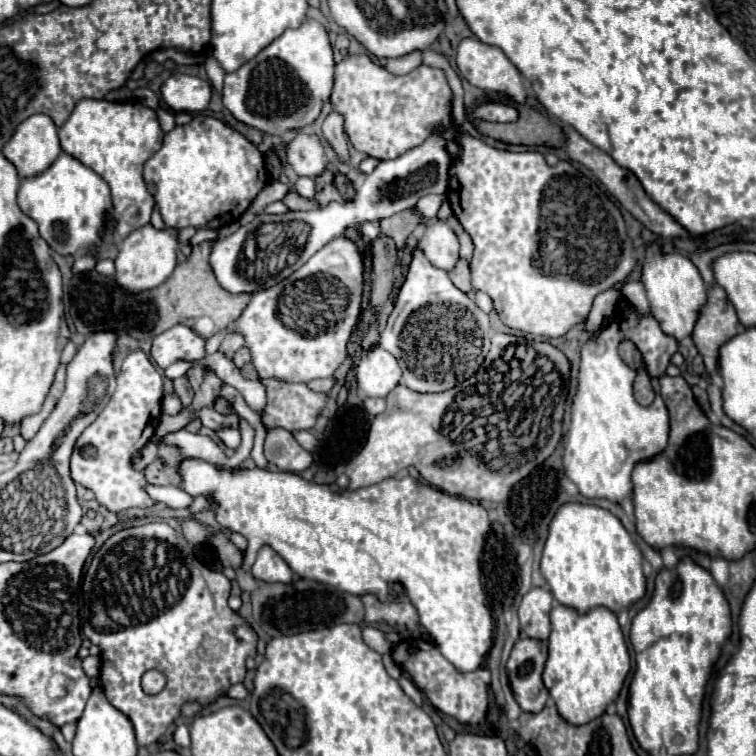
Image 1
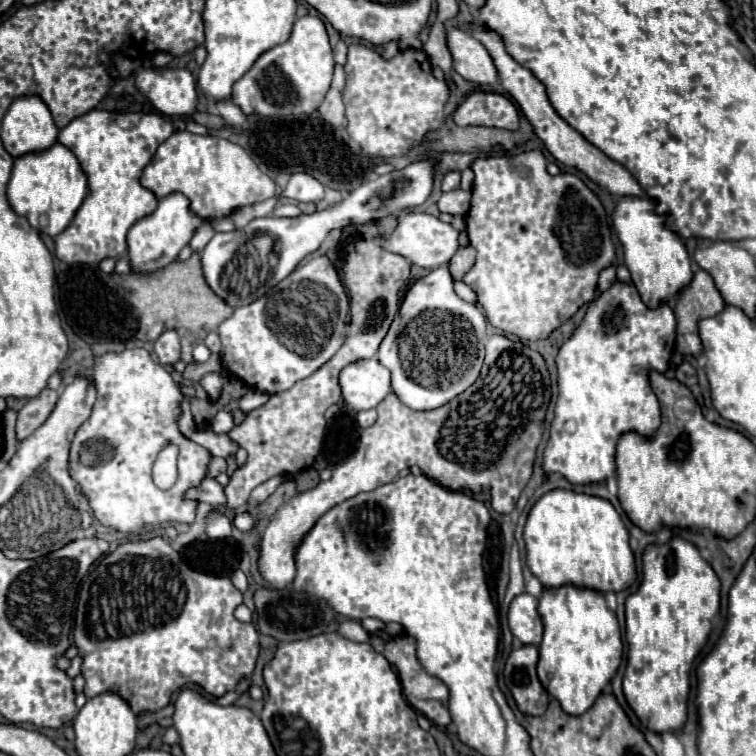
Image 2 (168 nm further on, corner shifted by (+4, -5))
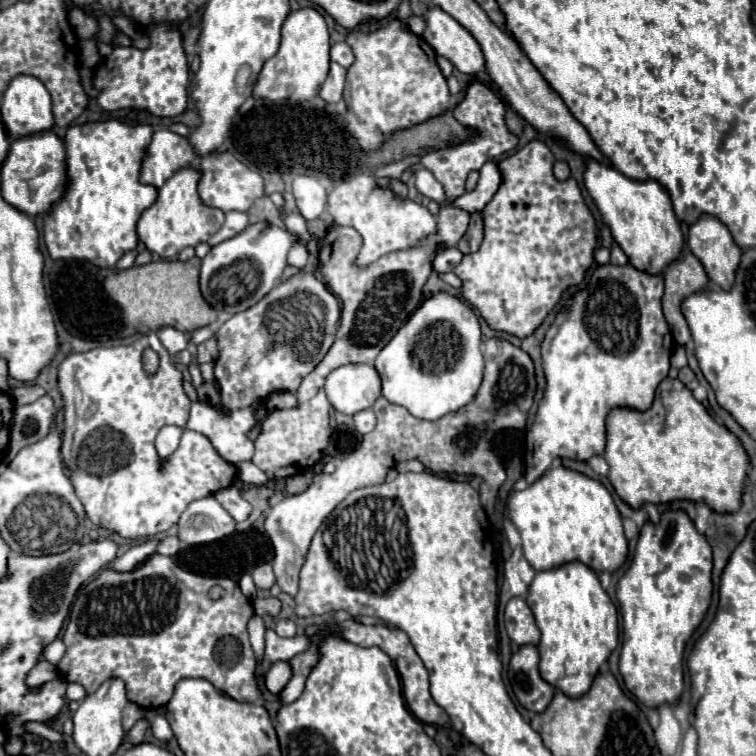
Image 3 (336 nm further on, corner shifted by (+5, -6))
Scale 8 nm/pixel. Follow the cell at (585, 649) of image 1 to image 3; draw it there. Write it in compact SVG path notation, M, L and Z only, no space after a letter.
M579 560L539 570L529 586L527 604L541 630L537 644L541 678L561 688L567 696L585 694L619 642L617 608L601 588L597 572Z

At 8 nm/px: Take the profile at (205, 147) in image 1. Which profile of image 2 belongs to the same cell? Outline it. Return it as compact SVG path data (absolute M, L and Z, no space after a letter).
M174 131L160 143L152 161L144 167L140 183L158 199L172 193L186 195L190 199L190 211L208 221L228 217L234 209L266 201L276 193L274 181L258 169L240 145L222 137L194 135L188 131Z

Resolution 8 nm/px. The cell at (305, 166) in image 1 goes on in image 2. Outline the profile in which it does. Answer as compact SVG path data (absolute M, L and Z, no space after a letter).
M294 173L282 191L282 197L296 199L300 203L318 203L324 197L324 185L308 173Z

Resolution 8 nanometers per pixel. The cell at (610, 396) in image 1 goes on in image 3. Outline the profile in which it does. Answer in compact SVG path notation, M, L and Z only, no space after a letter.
M631 264L595 266L587 286L575 292L567 306L555 316L543 344L541 360L545 370L545 392L533 424L525 432L525 480L535 482L555 458L587 460L605 450L605 418L611 408L627 406L647 410L659 382L669 372L673 336L661 312L661 274L647 274Z

